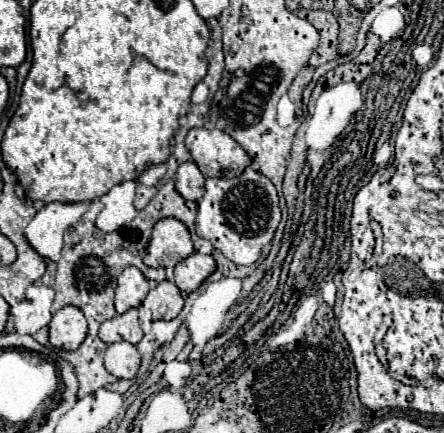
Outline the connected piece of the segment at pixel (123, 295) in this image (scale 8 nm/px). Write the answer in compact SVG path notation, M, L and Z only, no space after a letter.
M130 266L126 268L120 276L118 276L118 286L116 286L116 298L114 298L114 304L116 304L116 312L118 314L124 314L126 310L130 308L136 308L144 302L146 294L148 294L148 280L146 276Z

